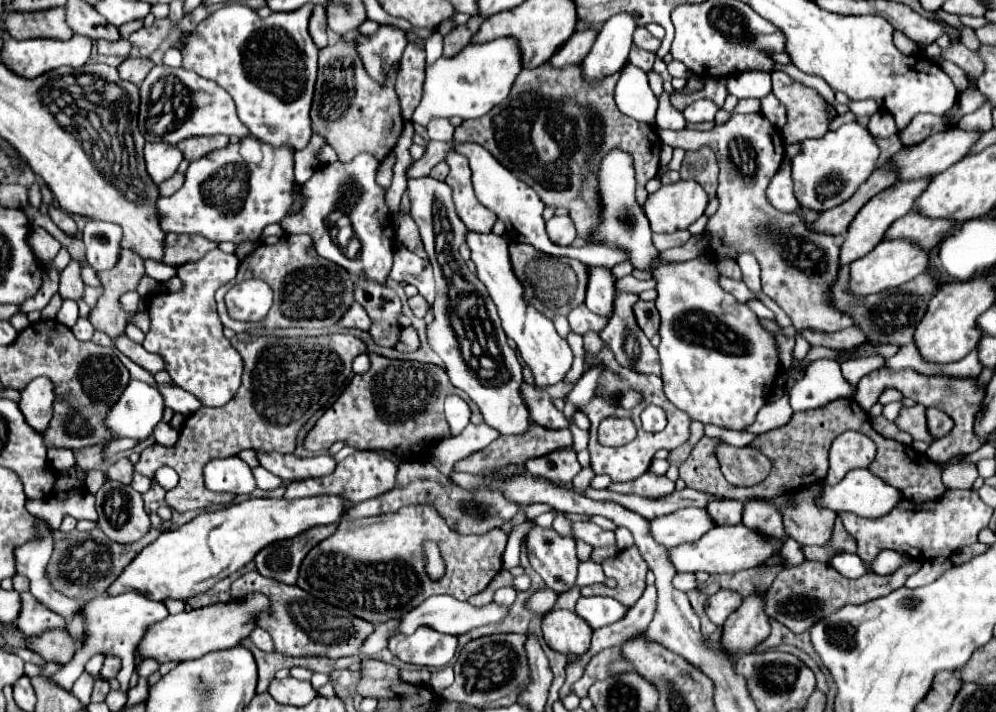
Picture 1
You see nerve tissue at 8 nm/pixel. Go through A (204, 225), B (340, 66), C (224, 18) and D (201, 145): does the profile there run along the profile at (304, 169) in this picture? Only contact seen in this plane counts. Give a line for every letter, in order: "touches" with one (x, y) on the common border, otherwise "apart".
A: touches (293, 169)
B: touches (321, 137)
C: touches (307, 144)
D: apart

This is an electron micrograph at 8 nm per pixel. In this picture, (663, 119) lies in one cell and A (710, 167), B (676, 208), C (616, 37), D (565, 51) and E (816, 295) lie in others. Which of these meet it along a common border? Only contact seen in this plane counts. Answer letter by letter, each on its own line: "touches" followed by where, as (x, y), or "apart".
A: apart
B: apart
C: apart
D: apart
E: touches (671, 129)

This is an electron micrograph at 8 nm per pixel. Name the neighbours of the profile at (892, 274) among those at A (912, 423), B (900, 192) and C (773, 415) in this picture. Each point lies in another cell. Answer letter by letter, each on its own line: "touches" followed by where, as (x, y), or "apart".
A: apart
B: touches (867, 253)
C: apart

